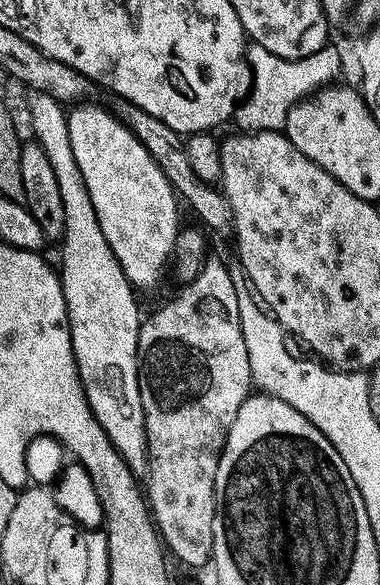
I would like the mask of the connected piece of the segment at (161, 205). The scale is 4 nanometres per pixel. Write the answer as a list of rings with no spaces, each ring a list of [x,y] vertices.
[[[77,103],[68,110],[67,135],[71,137],[71,151],[75,154],[75,163],[79,163],[79,172],[83,175],[87,195],[91,195],[91,207],[95,207],[99,227],[103,227],[103,239],[107,239],[115,259],[119,261],[119,267],[123,267],[123,275],[127,275],[134,290],[153,289],[171,265],[173,244],[179,232],[179,198],[167,175],[163,175],[159,163],[151,159],[147,147],[139,143],[137,136],[104,104],[93,104]]]

